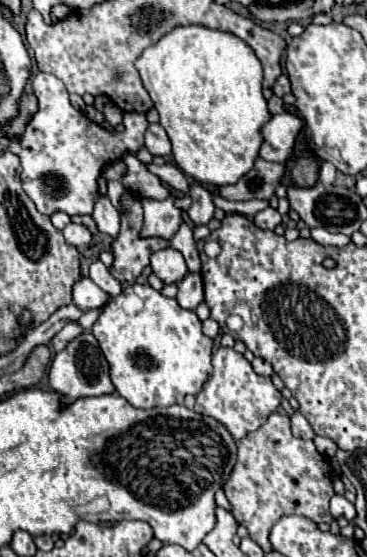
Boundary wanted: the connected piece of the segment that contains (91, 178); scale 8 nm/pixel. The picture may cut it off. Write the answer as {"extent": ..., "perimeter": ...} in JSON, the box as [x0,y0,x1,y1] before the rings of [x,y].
{"extent":[19,74,149,216],"perimeter":[[[37,74],[33,92],[39,98],[39,112],[31,118],[21,138],[19,160],[23,190],[45,216],[55,212],[67,212],[69,216],[91,214],[101,196],[97,180],[103,174],[103,168],[121,160],[125,154],[137,154],[145,146],[143,134],[149,122],[145,114],[129,112],[129,128],[121,134],[109,132],[71,106],[65,84],[53,74]]]}

